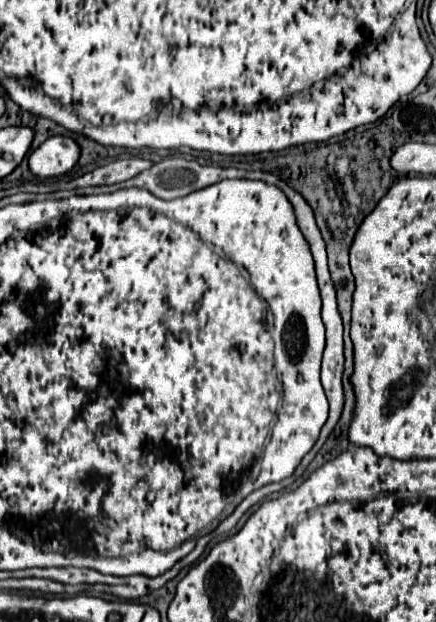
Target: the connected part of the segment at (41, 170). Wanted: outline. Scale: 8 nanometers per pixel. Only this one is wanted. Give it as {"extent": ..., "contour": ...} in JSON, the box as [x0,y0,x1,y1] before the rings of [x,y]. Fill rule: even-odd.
{"extent":[29,136,81,178],"contour":[[[51,136],[29,156],[29,170],[41,178],[67,174],[79,160],[81,148],[69,136]]]}

